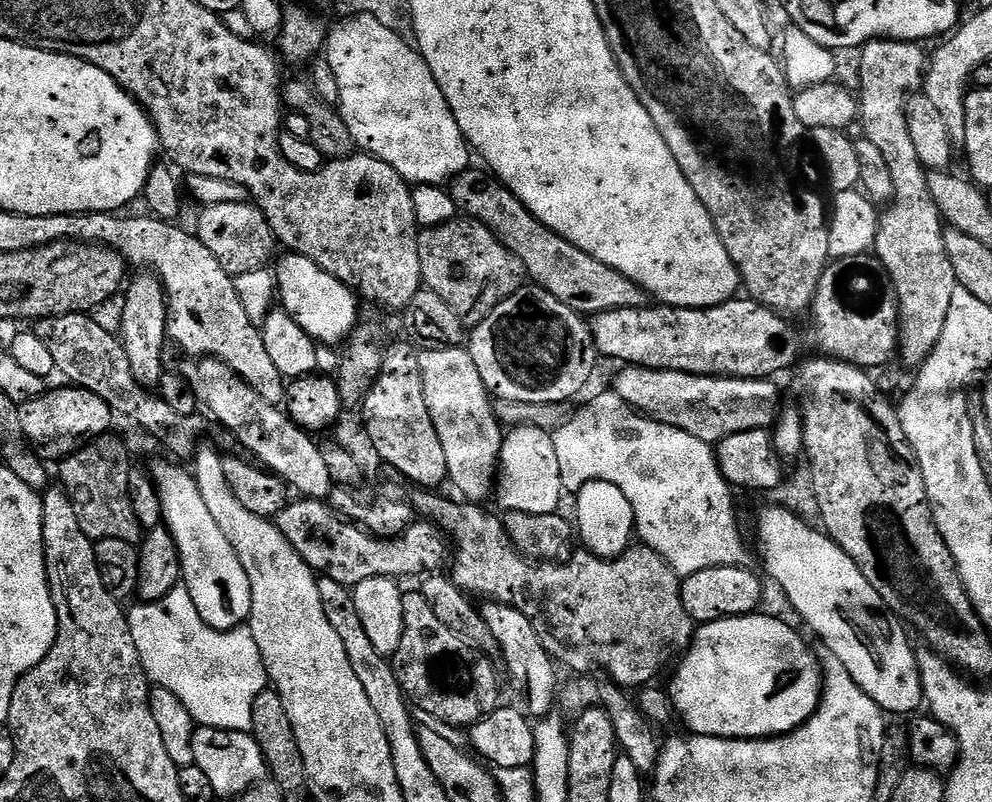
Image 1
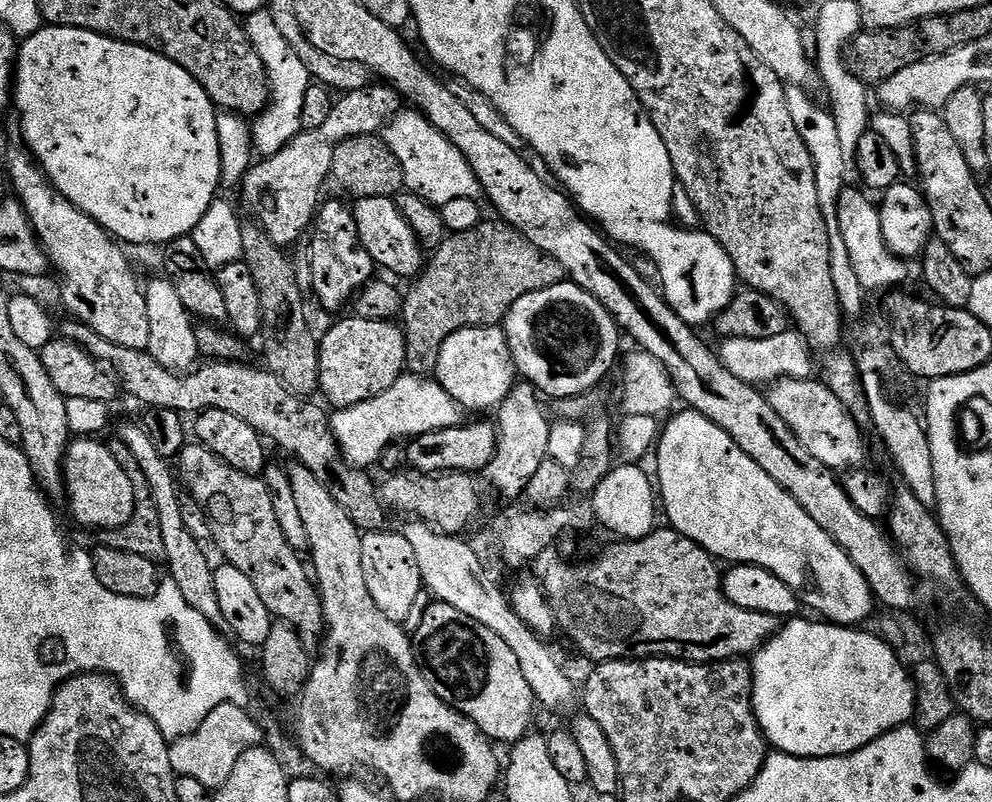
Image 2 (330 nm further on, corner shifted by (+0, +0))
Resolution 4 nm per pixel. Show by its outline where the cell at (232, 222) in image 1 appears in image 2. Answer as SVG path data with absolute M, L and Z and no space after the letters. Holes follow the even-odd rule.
M369 86L362 90L345 92L333 103L330 116L323 123L321 129L301 130L297 136L278 154L263 157L259 162L253 163L252 168L244 175L242 187L244 187L244 204L248 207L248 212L253 221L265 232L269 238L281 246L296 244L305 236L309 228L313 225L316 213L322 203L320 191L324 188L324 183L329 183L332 174L332 163L334 162L334 150L336 145L346 142L355 136L374 136L383 129L384 125L401 111L402 97L396 89L387 86Z

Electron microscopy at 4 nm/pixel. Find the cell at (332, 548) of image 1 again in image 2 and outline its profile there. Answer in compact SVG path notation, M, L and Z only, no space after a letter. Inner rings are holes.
M516 382L508 397L499 404L498 446L490 466L486 469L486 476L492 479L493 486L508 500L516 500L519 496L521 499L527 493L530 478L534 478L538 466L549 459L548 447L553 421L548 420L544 413L543 402L545 403L533 384Z

